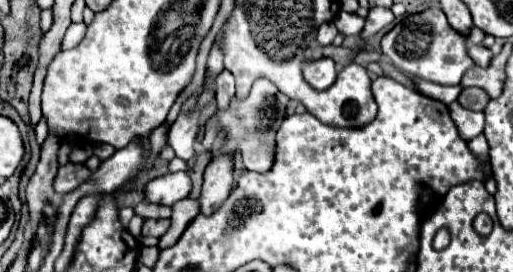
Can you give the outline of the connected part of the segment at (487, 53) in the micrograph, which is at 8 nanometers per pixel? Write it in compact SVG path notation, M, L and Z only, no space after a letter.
M467 45L467 53L473 59L473 63L479 65L479 67L487 67L489 61L491 61L491 57L493 57L491 49L487 49L483 45L471 45L471 47Z

